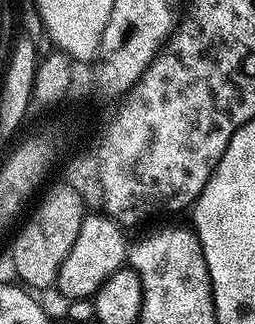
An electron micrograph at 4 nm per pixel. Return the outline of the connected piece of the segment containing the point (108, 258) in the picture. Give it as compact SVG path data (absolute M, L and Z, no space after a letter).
M86 214L83 225L79 225L79 237L75 237L75 245L71 245L71 253L63 261L57 274L55 287L66 297L71 299L88 299L96 295L97 290L127 263L127 238L123 232L122 224L116 219L104 214Z

